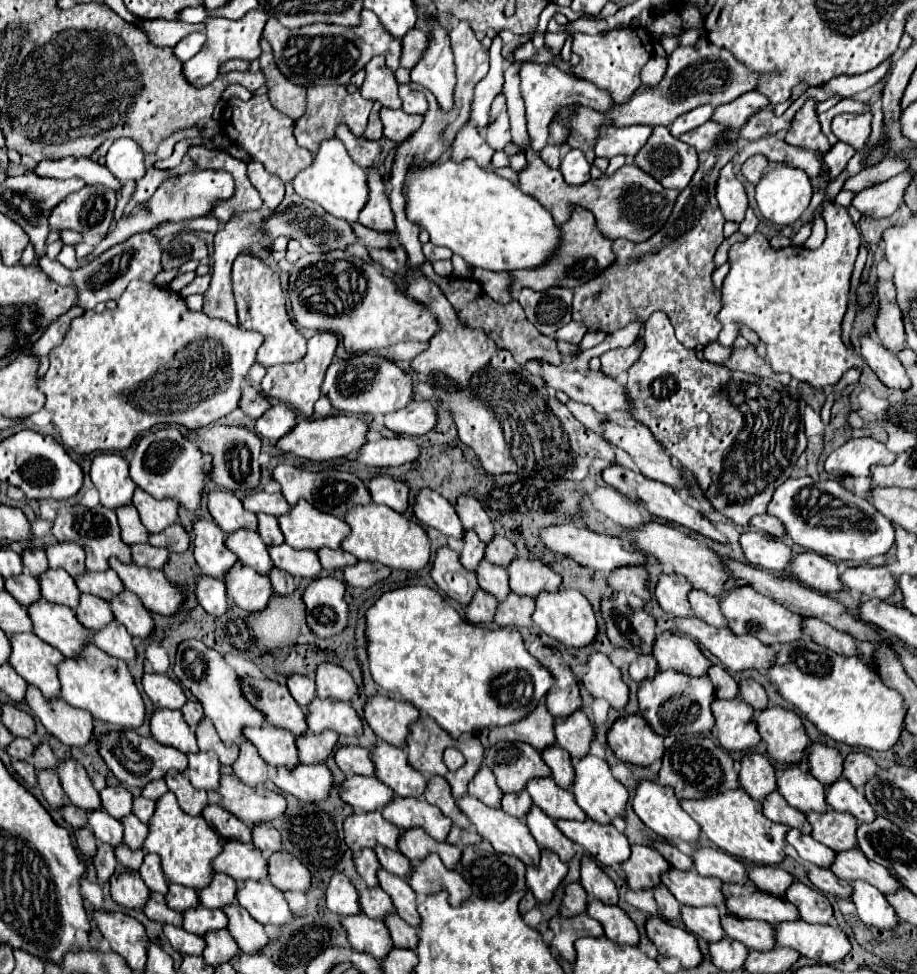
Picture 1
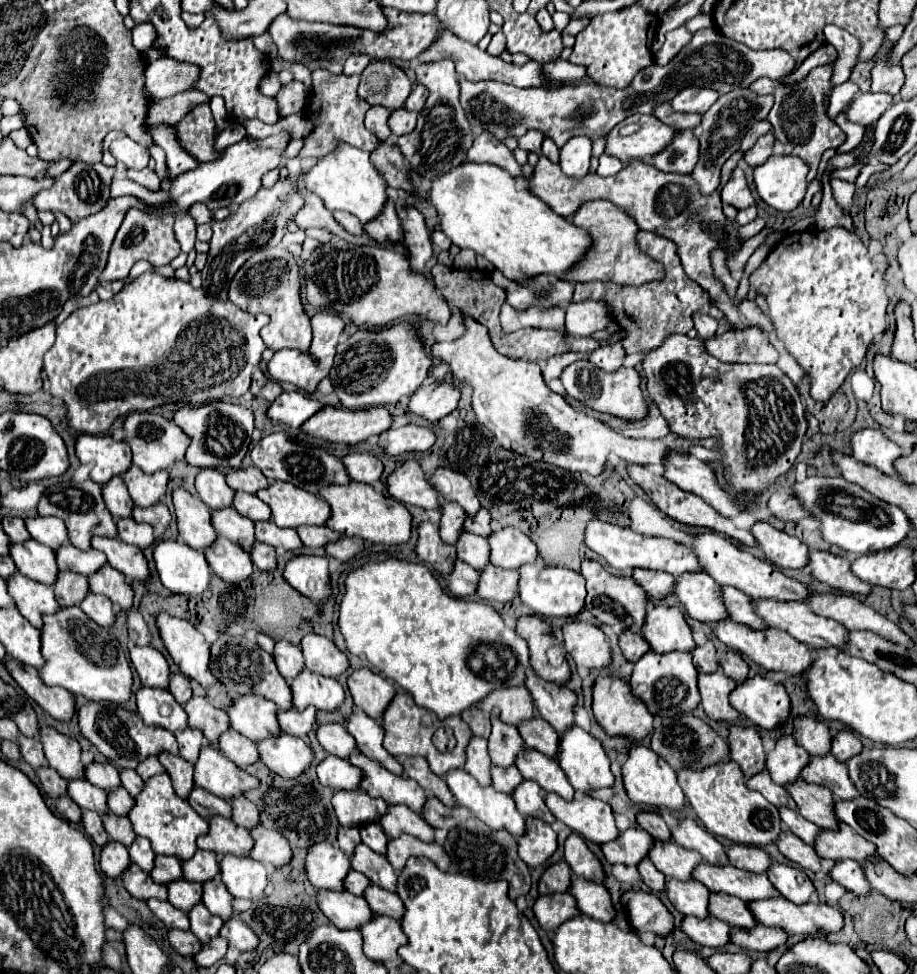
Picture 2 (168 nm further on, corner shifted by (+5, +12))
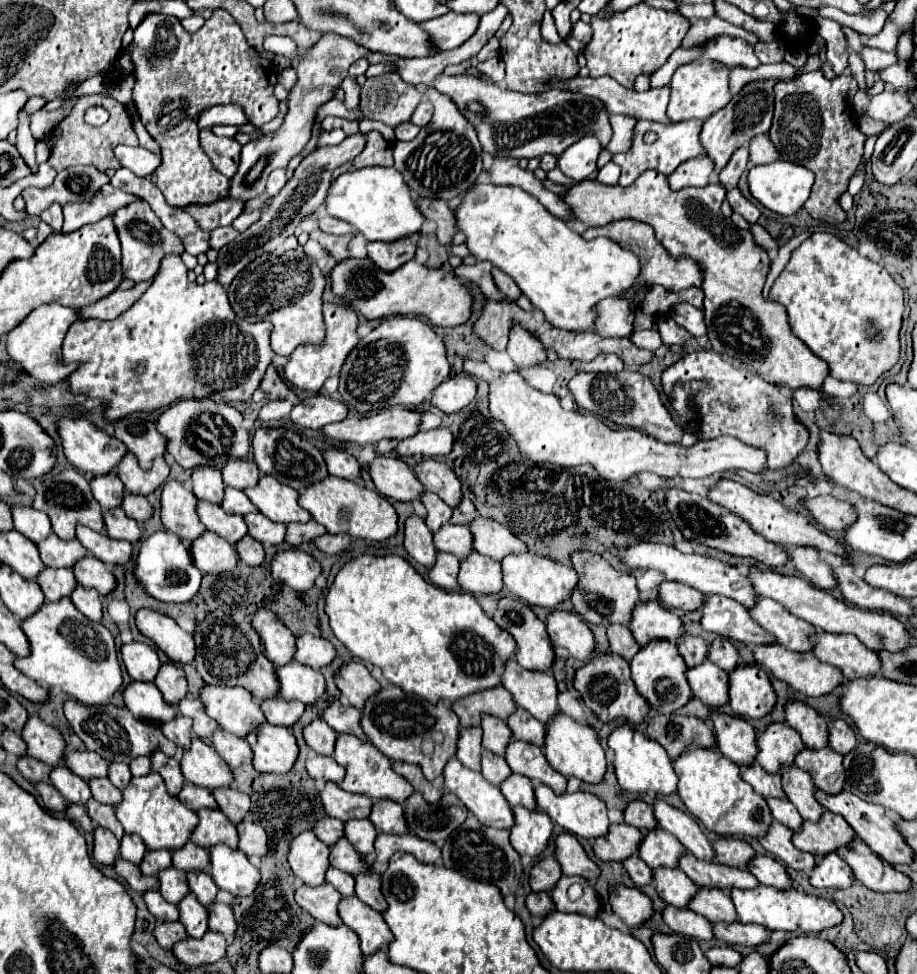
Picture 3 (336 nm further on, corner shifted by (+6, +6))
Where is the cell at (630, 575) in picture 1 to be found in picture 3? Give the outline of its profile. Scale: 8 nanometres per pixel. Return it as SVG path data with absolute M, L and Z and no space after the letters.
M663 582L659 586L659 596L671 610L701 610L705 602L705 596L699 590L693 590L681 582Z

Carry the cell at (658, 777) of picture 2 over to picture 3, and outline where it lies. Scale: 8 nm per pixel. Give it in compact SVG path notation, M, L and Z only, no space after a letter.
M621 724L611 732L607 744L615 754L613 766L615 766L615 774L623 790L637 792L637 794L649 792L655 796L667 796L677 790L677 774L673 772L673 762L669 754L659 742L651 740L647 734L637 732L629 724Z

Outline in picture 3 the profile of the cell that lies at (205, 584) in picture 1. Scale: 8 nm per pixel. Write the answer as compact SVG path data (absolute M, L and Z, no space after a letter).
M165 530L153 532L149 538L141 540L139 554L135 558L135 578L151 598L161 602L191 600L201 584L201 572L193 566L189 550L181 544L177 534L169 534Z

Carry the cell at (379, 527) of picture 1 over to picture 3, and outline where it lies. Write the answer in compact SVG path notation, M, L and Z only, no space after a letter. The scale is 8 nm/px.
M327 476L321 482L307 486L299 492L299 504L313 516L315 522L323 524L327 532L339 534L345 532L349 536L365 538L365 540L387 540L397 532L397 512L387 502L387 498L379 496L375 490L367 490L351 480Z

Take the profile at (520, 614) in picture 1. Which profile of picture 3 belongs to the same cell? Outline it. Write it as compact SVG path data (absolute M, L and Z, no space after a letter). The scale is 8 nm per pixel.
M471 552L461 560L459 570L459 586L469 594L499 594L503 590L501 582L501 564L489 556L479 552Z

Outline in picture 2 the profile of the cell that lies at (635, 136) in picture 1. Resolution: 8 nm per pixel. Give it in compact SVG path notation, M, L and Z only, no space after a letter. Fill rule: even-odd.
M642 114L642 116L630 116L626 120L620 122L620 126L614 126L608 134L606 134L606 154L620 158L622 162L630 162L630 160L644 160L648 162L650 156L654 156L654 152L662 150L666 144L670 144L672 136L676 134L674 128L662 124L658 118ZM628 124L640 124L640 130L630 134L630 136L622 136L620 128L628 126Z

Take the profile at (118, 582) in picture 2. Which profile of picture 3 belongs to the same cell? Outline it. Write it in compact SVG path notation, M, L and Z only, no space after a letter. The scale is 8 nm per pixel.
M91 554L81 558L79 562L75 562L73 574L75 574L77 584L95 588L101 596L107 596L117 584L115 576L111 574L111 570L99 558L95 558Z

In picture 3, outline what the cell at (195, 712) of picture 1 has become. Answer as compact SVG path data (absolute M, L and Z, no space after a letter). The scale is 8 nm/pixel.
M173 662L161 664L161 668L157 672L157 678L153 682L161 690L165 702L171 704L171 706L175 706L187 694L185 672L181 670L181 666L177 666Z

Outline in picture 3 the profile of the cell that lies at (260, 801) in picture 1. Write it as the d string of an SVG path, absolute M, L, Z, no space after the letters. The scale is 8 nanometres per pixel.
M191 738L191 746L187 750L183 750L181 772L187 782L191 782L195 786L203 786L207 790L213 790L215 786L229 786L233 780L231 768L225 766L225 760L221 760L221 756L209 744L205 744L201 738Z

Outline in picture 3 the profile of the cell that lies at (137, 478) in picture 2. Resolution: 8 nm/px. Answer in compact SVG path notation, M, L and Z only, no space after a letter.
M127 452L123 460L117 464L117 474L125 484L127 492L149 496L155 488L165 484L169 476L169 464L165 458L155 458L153 466L149 470L143 470L137 464L137 458L131 452Z

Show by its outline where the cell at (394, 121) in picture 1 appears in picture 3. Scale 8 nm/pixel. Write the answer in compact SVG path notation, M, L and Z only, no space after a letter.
M411 122L401 124L401 126L395 128L395 138L401 140L401 142L409 142L409 140L413 140L417 134L419 134L419 126L413 126Z

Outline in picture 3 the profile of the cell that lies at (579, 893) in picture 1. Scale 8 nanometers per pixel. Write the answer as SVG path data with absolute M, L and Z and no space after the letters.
M549 856L549 858L539 860L533 866L529 884L533 892L551 892L551 888L557 884L559 878L561 878L561 866L553 856Z

